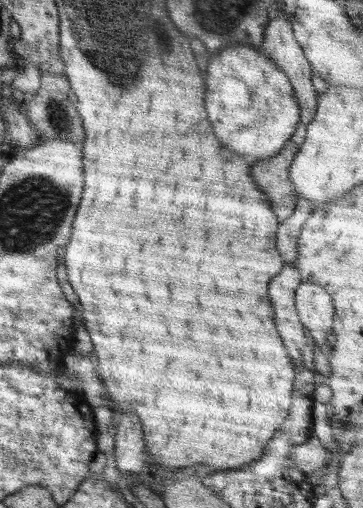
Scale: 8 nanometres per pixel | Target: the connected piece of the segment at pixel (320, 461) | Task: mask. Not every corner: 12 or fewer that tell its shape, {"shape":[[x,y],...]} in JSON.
{"shape":[[315,436],[292,447],[294,467],[323,472],[330,450]]}

